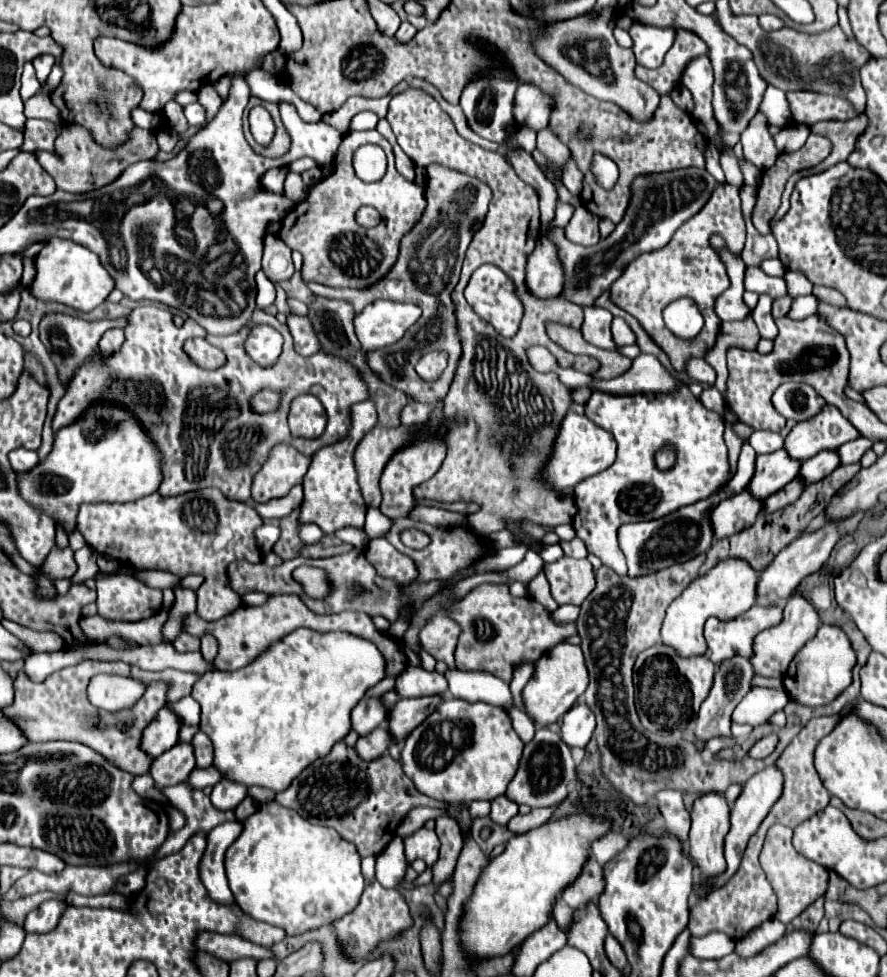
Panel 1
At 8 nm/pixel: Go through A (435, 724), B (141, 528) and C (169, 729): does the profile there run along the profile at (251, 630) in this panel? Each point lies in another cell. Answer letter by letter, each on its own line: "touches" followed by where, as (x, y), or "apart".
A: apart
B: touches (218, 618)
C: apart

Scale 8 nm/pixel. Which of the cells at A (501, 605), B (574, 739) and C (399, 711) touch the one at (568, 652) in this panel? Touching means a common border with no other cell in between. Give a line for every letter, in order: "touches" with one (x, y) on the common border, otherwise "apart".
A: touches (548, 650)
B: touches (566, 712)
C: apart

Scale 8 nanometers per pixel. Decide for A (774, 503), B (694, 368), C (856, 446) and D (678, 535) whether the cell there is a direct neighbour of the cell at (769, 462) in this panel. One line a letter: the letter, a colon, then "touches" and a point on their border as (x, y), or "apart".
A: touches (781, 487)
B: apart
C: apart
D: touches (754, 472)

